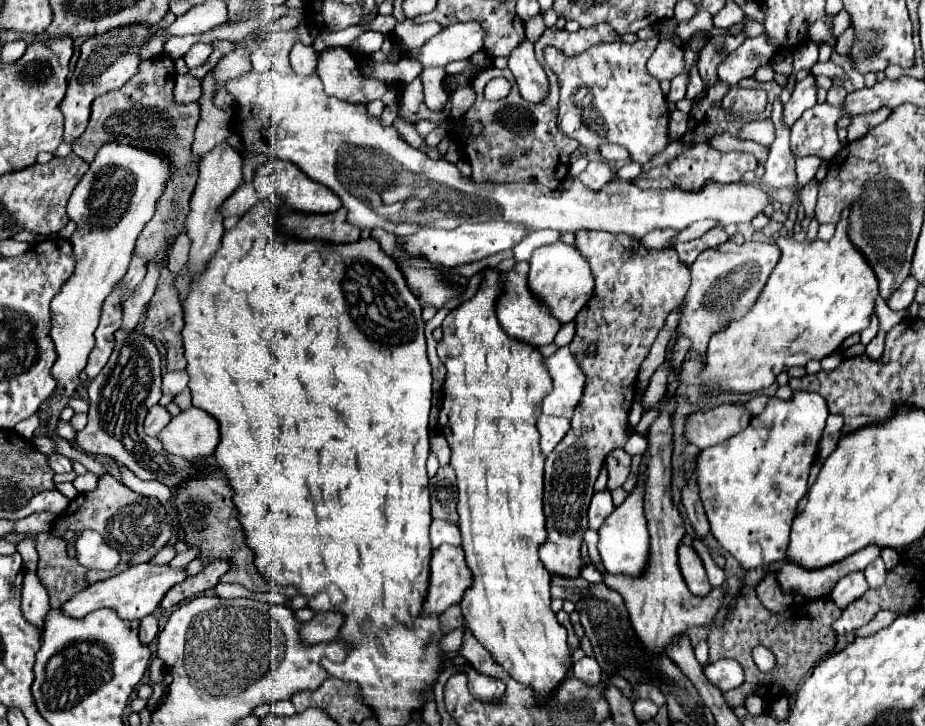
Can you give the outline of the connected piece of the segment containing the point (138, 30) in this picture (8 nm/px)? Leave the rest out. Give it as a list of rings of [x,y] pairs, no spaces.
[[[134,23],[124,25],[118,29],[110,29],[104,35],[88,37],[80,47],[80,59],[76,63],[74,75],[68,83],[68,93],[60,105],[64,113],[64,143],[74,143],[86,129],[88,117],[90,117],[90,105],[96,97],[100,97],[106,91],[114,91],[122,87],[130,77],[138,73],[140,65],[140,47],[148,41],[150,31],[146,23]]]

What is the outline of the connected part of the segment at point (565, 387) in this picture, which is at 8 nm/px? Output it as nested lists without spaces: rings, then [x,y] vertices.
[[[558,347],[554,355],[544,359],[544,365],[552,377],[554,389],[544,397],[542,413],[570,419],[574,405],[578,405],[582,397],[586,379],[582,377],[582,371],[578,369],[578,363],[568,347]]]

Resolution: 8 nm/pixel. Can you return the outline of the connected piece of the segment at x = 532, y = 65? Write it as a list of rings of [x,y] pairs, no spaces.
[[[524,41],[518,49],[514,49],[514,53],[508,57],[508,67],[516,77],[524,101],[542,103],[548,97],[548,77],[542,65],[536,61],[534,45],[530,41]]]

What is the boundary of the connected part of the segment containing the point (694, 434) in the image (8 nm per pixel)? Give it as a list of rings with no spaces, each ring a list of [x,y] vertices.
[[[720,405],[716,409],[690,415],[686,421],[686,437],[698,449],[706,449],[746,429],[750,419],[752,415],[740,405]]]

